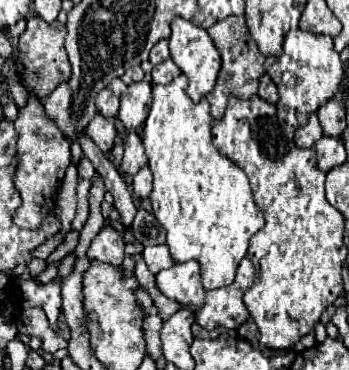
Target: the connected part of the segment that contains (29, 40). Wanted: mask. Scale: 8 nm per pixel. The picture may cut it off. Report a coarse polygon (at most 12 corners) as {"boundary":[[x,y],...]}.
{"boundary":[[28,19],[18,59],[44,99],[71,75],[66,27]]}

